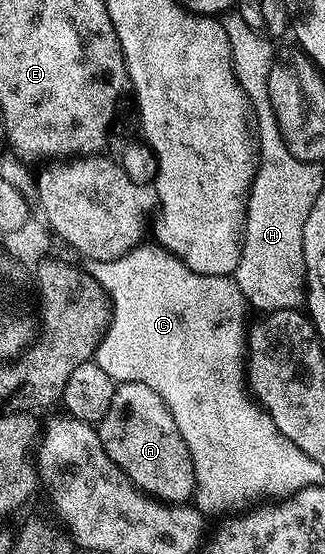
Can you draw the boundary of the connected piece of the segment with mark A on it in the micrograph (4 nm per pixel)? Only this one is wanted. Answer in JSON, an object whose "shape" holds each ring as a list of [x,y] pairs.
{"shape":[[[120,382],[116,385],[113,404],[109,404],[109,412],[97,424],[99,439],[113,464],[125,472],[125,476],[144,494],[158,498],[168,504],[183,504],[195,493],[195,469],[189,448],[185,448],[185,440],[181,440],[181,432],[177,432],[177,424],[173,424],[173,416],[169,408],[153,392],[153,388],[145,388],[140,382]]]}

